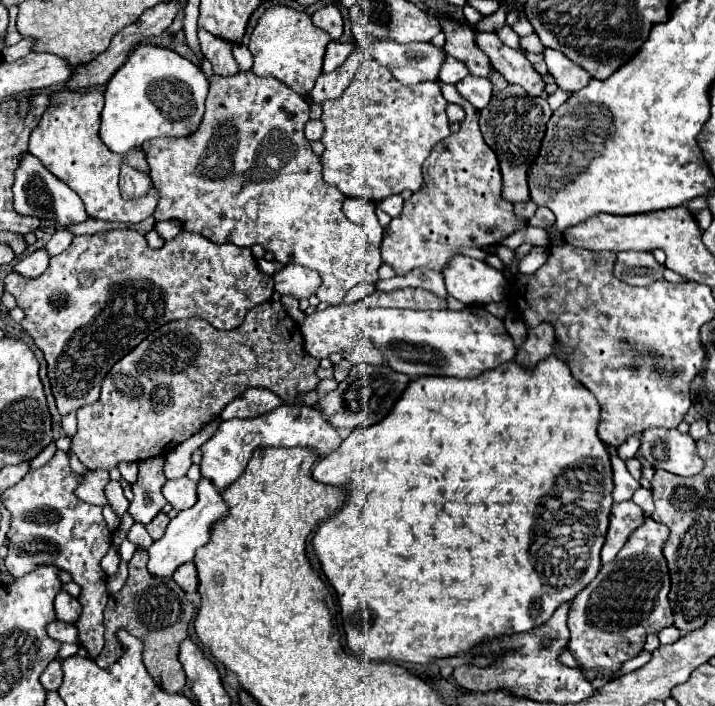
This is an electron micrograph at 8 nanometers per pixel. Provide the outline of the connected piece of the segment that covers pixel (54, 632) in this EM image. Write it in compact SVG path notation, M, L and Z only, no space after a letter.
M51 622L47 628L49 636L53 636L59 642L77 642L77 626L75 624L65 624L65 622Z

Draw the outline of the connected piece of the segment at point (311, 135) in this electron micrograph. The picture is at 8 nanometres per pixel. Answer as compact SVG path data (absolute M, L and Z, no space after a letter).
M309 120L307 122L307 126L305 126L305 136L307 136L307 140L321 140L321 136L323 136L323 124L321 124L321 120Z

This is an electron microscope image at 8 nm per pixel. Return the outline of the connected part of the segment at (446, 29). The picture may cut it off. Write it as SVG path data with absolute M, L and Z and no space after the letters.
M449 14L439 16L439 22L441 22L443 34L447 38L447 44L443 46L443 50L449 56L461 60L473 76L487 76L489 74L489 58L485 56L485 52L481 52L481 48L477 48L475 32L467 24L455 20Z

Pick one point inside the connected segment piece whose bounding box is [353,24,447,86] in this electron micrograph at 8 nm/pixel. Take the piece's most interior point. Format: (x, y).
(412, 63)

